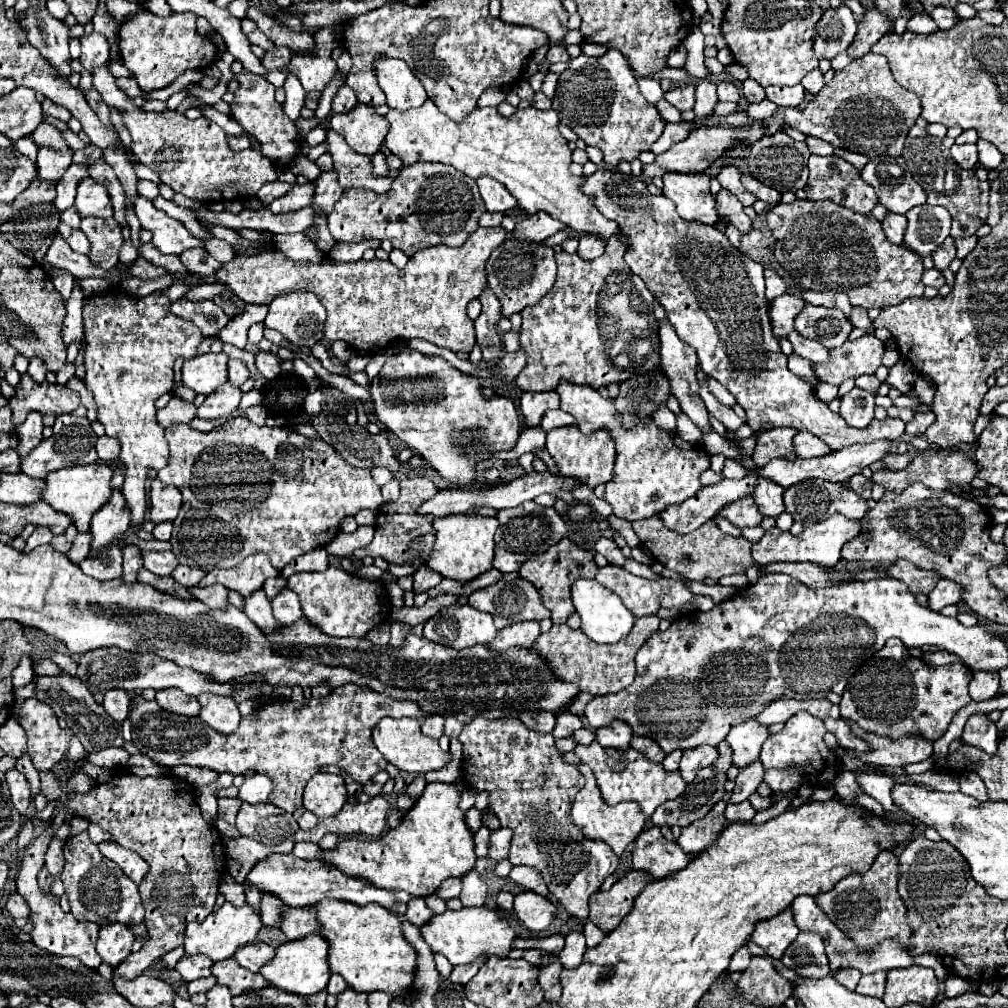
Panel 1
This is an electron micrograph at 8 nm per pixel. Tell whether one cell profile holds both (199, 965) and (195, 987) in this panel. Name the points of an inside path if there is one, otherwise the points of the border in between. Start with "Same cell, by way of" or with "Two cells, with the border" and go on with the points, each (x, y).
Two cells, with the border (187, 983), (191, 982), (192, 980), (197, 980), (198, 978), (208, 977), (212, 975)

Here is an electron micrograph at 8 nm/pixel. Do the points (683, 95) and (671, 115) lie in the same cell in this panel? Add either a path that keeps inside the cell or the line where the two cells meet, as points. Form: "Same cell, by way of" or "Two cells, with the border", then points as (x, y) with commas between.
Two cells, with the border (665, 97), (665, 99), (668, 102), (670, 102), (670, 104), (672, 104), (674, 108), (677, 108), (682, 113)

